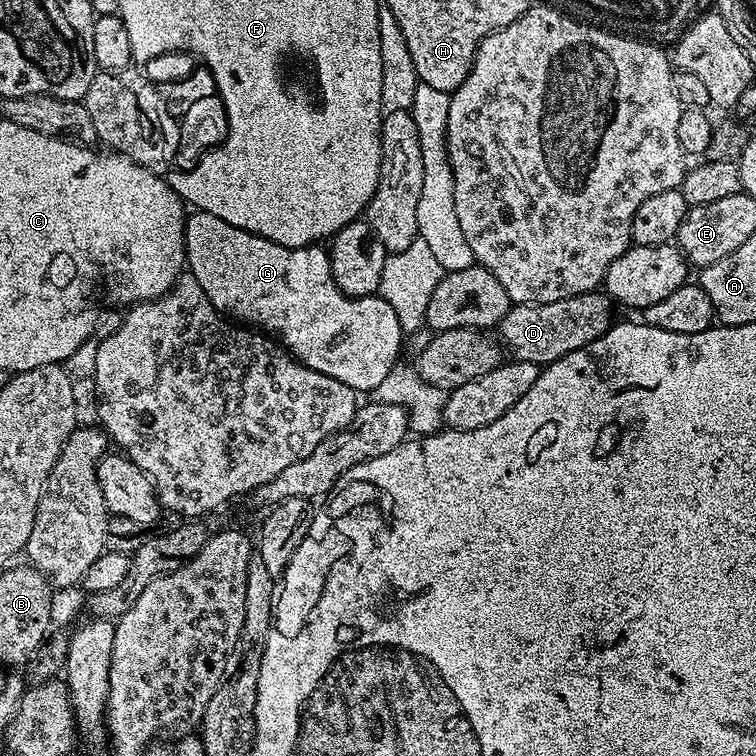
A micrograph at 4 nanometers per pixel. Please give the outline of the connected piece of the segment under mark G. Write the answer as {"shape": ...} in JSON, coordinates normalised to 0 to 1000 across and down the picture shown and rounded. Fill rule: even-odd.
{"shape":[[[255,279],[243,292],[243,341],[247,358],[262,373],[262,378],[267,378],[272,394],[286,406],[287,413],[319,430],[332,431],[335,435],[353,442],[358,448],[366,451],[381,470],[388,471],[410,489],[421,489],[421,495],[447,500],[447,505],[458,505],[458,511],[463,511],[474,521],[491,520],[492,515],[500,511],[500,505],[505,505],[505,500],[511,500],[511,495],[516,495],[519,485],[530,475],[529,454],[537,448],[537,440],[529,434],[526,421],[519,414],[516,405],[501,389],[460,392],[452,384],[447,384],[447,378],[442,373],[442,362],[437,357],[437,341],[427,327],[380,328],[368,320],[357,320],[335,307],[304,299],[304,294],[294,294],[294,288],[283,288],[283,283]]]}

